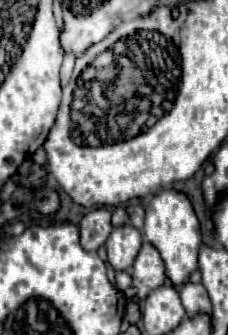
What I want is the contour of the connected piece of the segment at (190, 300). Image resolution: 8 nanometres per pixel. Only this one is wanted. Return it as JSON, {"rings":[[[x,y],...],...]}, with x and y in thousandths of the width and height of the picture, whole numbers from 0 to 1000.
{"rings":[[[825,842],[781,872],[789,872],[789,890],[798,890],[798,907],[807,907],[825,949],[851,949],[877,937],[912,937],[930,949],[930,907],[921,907],[912,872],[886,848]]]}

